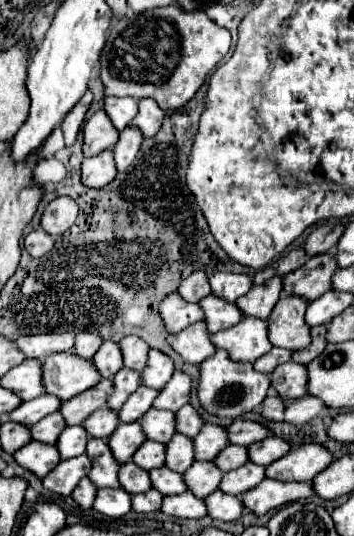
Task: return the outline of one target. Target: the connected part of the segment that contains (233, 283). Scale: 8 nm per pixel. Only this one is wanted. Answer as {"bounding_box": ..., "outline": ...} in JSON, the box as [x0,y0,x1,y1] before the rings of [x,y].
{"bounding_box":[209,273,253,301],"outline":[[[215,273],[209,281],[213,287],[213,295],[225,301],[237,301],[237,297],[245,295],[253,287],[253,279],[239,273]]]}

